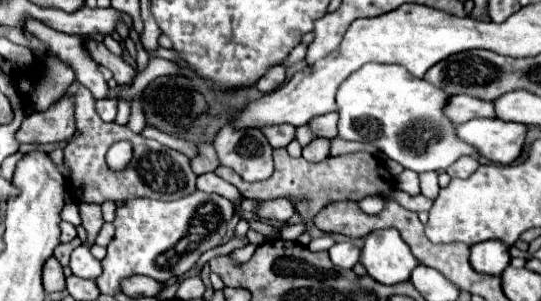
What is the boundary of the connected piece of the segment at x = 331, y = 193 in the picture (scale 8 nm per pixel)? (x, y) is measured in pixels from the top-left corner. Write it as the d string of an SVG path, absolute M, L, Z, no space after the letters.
M274 149L274 175L268 181L256 181L256 183L248 183L244 181L240 175L236 175L234 171L226 169L226 167L218 167L216 175L220 175L224 181L232 183L242 197L246 199L256 199L256 201L268 201L268 199L276 199L276 197L298 197L296 211L302 215L302 219L308 223L314 219L314 215L328 203L332 201L342 201L342 199L350 199L350 201L360 201L364 197L370 195L380 195L380 197L394 197L402 207L410 209L410 211L428 211L432 207L432 199L424 197L424 195L408 195L402 191L394 189L392 183L392 175L386 171L384 163L366 153L366 151L358 151L358 153L348 153L348 155L338 155L338 157L326 157L320 163L308 163L306 159L294 159L288 155L286 149Z

